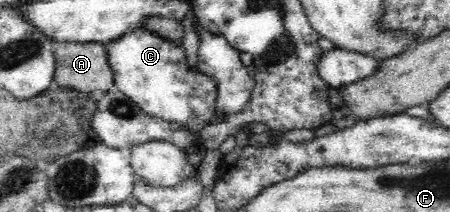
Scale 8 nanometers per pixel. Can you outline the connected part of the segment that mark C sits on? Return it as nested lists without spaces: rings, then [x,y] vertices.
[[[140,28],[130,31],[122,38],[113,40],[109,47],[109,63],[115,74],[115,89],[129,96],[146,114],[174,123],[175,130],[186,132],[190,138],[199,140],[200,131],[215,122],[222,121],[223,116],[217,108],[218,83],[216,77],[202,72],[196,62],[189,62],[183,42],[170,36],[160,36],[160,32]]]

